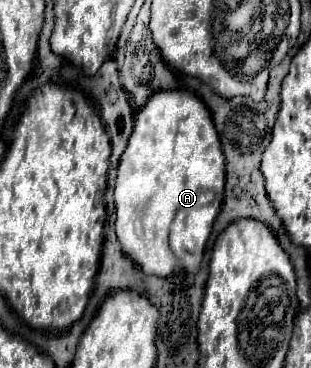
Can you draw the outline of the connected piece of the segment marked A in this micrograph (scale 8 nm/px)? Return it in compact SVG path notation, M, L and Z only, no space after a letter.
M160 90L138 110L134 130L118 164L114 204L116 234L130 260L140 264L146 274L168 276L176 266L196 272L212 224L218 216L224 194L224 154L214 120L206 104L188 90Z

